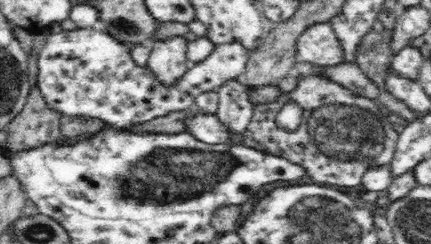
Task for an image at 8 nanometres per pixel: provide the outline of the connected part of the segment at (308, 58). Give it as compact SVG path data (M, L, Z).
M328 22L310 26L297 37L294 43L294 56L299 62L315 65L337 65L340 61L338 41Z

